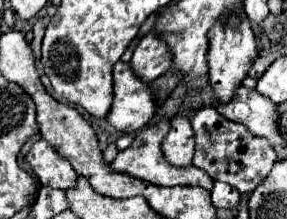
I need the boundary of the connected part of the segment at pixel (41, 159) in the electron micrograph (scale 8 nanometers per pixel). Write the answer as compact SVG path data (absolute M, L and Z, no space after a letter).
M37 140L29 154L25 156L25 162L31 166L31 170L37 174L41 186L67 190L75 184L77 174L71 168L69 162L65 162L47 142Z

